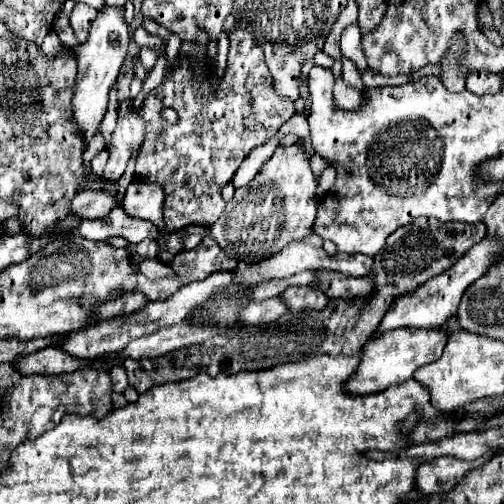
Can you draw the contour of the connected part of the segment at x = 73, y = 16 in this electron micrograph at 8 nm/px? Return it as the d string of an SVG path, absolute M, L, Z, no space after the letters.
M78 3L72 13L70 13L70 27L74 29L74 35L80 43L86 41L88 37L88 29L92 25L92 21L96 19L96 9L90 7L90 5L84 5L84 3Z

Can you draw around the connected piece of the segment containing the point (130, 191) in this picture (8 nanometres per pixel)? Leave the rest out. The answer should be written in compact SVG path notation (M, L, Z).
M132 181L124 193L122 207L128 215L152 221L154 225L158 225L160 234L167 234L164 219L162 219L164 187L160 183Z

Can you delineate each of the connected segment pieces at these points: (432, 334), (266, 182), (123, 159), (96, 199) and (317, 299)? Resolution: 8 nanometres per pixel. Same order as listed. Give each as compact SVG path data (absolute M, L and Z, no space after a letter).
M392 329L382 333L378 339L370 339L364 345L364 359L358 365L358 373L354 373L346 381L346 391L352 395L368 395L376 391L384 391L390 385L400 385L414 377L414 373L436 361L448 341L448 333L444 329Z
M300 145L276 149L262 165L258 175L246 185L238 187L232 201L226 203L222 217L212 225L210 235L234 259L258 263L282 251L288 243L300 241L312 233L316 219L316 181L310 171L308 155Z
M128 103L120 105L118 125L112 133L112 141L108 145L110 159L104 169L104 181L118 181L124 175L126 163L134 151L142 147L144 139L144 121L138 113L130 109Z
M82 189L74 201L72 201L72 213L80 219L92 219L92 217L106 217L114 207L118 207L120 201L116 197L116 191L86 191Z
M288 287L282 297L294 311L320 311L330 303L328 295L314 287Z

